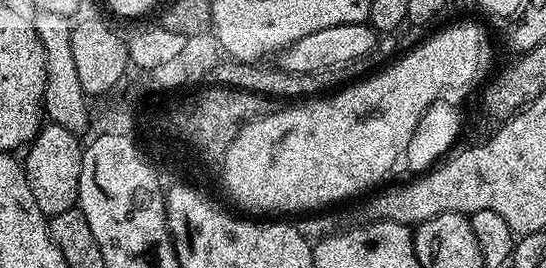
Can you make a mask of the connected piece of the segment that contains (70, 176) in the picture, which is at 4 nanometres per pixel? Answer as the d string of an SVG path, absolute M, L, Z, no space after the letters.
M46 124L25 151L27 154L26 158L24 157L24 169L28 188L32 188L32 196L36 196L36 204L44 215L53 216L60 212L68 212L78 205L84 149L83 143L78 142L81 142L79 135L68 132L68 128Z

